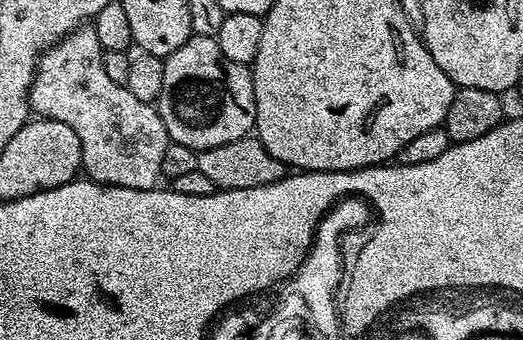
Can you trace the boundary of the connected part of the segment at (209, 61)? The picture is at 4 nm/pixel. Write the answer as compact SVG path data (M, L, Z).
M191 36L183 48L175 48L175 52L169 54L163 68L163 92L157 97L155 105L161 113L170 139L179 144L187 144L187 148L198 152L215 148L219 144L231 144L231 140L248 138L257 125L252 69L243 64L235 64L235 60L227 60L216 38Z

